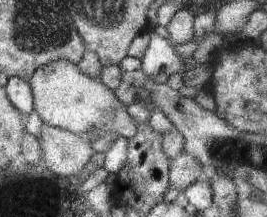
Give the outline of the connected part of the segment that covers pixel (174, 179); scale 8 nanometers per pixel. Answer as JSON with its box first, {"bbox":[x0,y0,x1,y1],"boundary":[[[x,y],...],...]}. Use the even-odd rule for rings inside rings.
{"bbox":[170,151,208,191],"boundary":[[[184,151],[170,162],[170,188],[184,191],[196,181],[208,176],[208,171],[198,159]]]}

